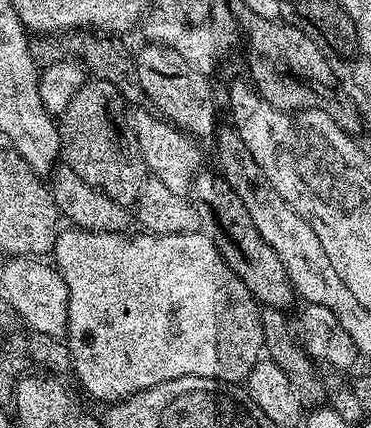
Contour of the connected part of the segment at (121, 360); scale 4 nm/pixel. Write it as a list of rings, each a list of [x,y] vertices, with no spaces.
[[[63,228],[55,238],[53,265],[65,280],[65,288],[69,288],[69,308],[67,309],[67,333],[65,341],[71,353],[71,370],[79,377],[79,382],[102,404],[122,402],[142,390],[153,388],[157,384],[165,384],[165,380],[177,380],[181,376],[201,376],[212,378],[218,382],[232,384],[246,383],[251,369],[261,361],[264,353],[263,329],[261,328],[261,306],[245,288],[245,284],[225,264],[221,252],[213,244],[213,240],[205,233],[193,234],[148,234],[139,232],[136,238],[130,233],[114,234],[113,232],[89,232],[78,228]]]

